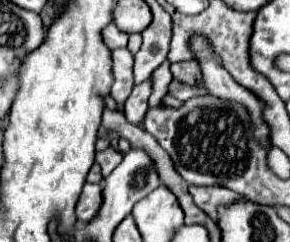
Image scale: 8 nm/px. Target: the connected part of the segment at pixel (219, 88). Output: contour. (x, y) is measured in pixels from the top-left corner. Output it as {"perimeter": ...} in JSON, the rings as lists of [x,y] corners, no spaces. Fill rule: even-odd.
{"perimeter":[[[194,34],[190,38],[190,50],[192,50],[192,54],[196,56],[196,60],[200,64],[202,78],[204,78],[204,88],[210,94],[218,96],[218,98],[230,98],[230,100],[236,100],[236,102],[244,104],[248,108],[250,116],[252,116],[254,126],[256,126],[256,138],[262,144],[266,144],[268,138],[270,138],[270,128],[268,128],[268,124],[262,118],[264,104],[250,90],[246,90],[244,86],[240,86],[226,72],[226,68],[222,66],[220,56],[212,50],[212,44],[210,44],[208,38],[204,38],[200,34]]]}

